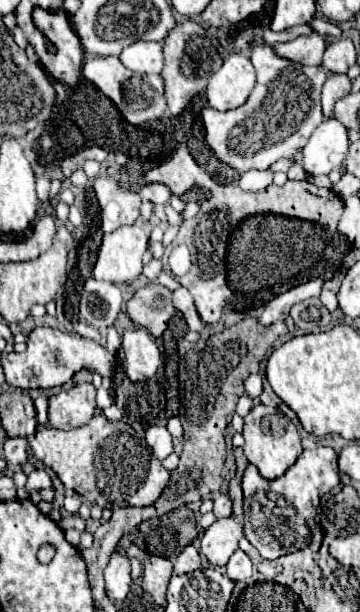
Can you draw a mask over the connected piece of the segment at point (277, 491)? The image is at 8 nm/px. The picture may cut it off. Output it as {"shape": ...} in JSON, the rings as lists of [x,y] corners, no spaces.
{"shape":[[[333,448],[303,450],[297,462],[275,480],[267,480],[259,470],[249,464],[243,474],[243,510],[245,510],[245,538],[259,550],[267,560],[275,560],[283,554],[297,552],[311,542],[311,532],[307,526],[307,516],[315,516],[321,496],[339,484],[339,472],[333,466]]]}

